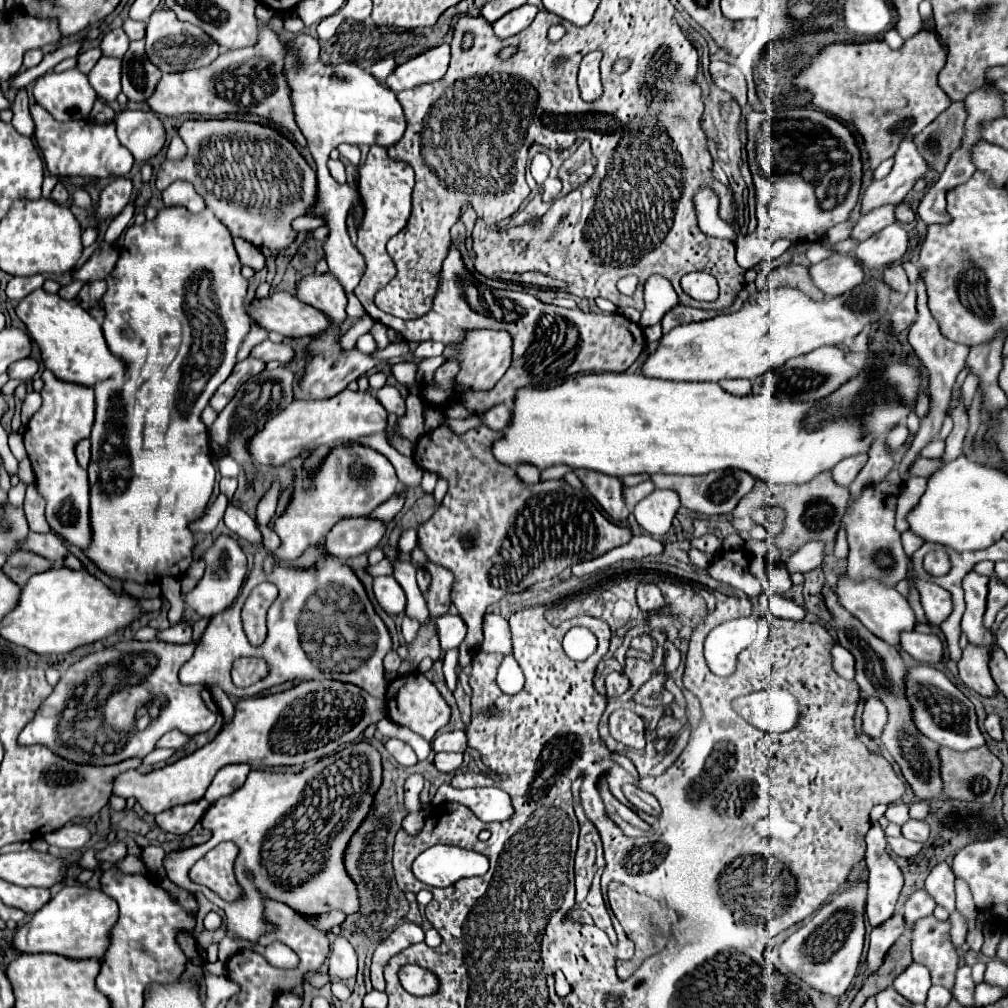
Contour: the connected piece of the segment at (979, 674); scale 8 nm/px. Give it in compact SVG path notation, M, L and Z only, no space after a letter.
M968 643L964 649L962 659L958 661L960 679L964 685L980 693L982 697L996 697L998 687L994 685L990 671L988 671L988 651L984 645Z

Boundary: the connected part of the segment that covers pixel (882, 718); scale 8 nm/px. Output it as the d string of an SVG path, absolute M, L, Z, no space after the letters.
M870 695L866 697L866 705L864 705L864 713L862 713L862 729L866 735L870 735L872 739L878 739L882 733L882 725L886 723L886 707L884 703Z

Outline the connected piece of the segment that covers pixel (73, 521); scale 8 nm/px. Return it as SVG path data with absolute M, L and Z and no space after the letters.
M48 369L42 373L42 379L44 389L40 393L44 403L28 421L24 433L26 451L36 473L38 491L46 499L46 519L50 527L68 543L86 549L92 541L90 485L88 471L78 465L74 447L80 439L90 437L94 425L94 391L78 383L62 381Z

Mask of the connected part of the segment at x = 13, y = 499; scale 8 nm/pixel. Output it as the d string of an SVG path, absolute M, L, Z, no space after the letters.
M19 482L16 486L11 487L8 492L8 500L12 506L21 507L24 502L27 485Z

